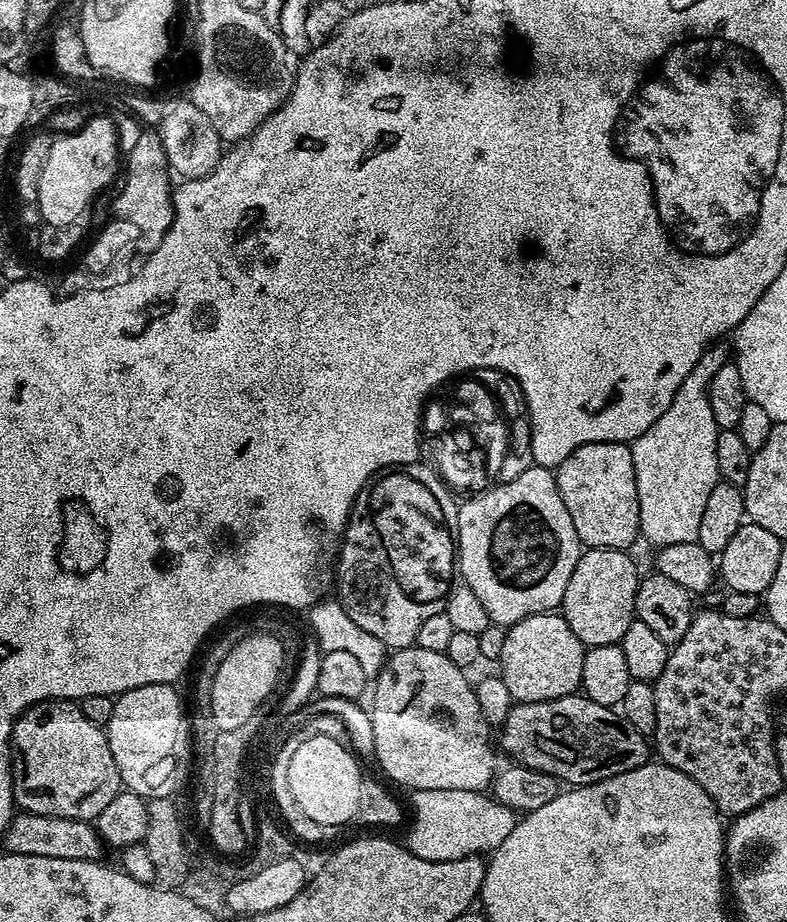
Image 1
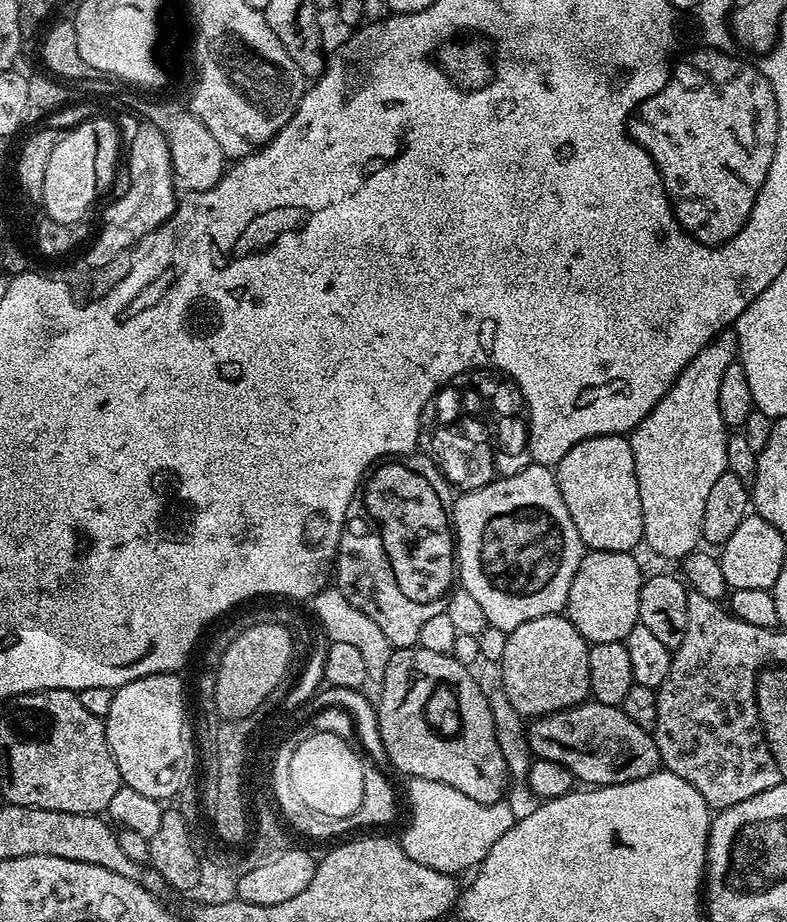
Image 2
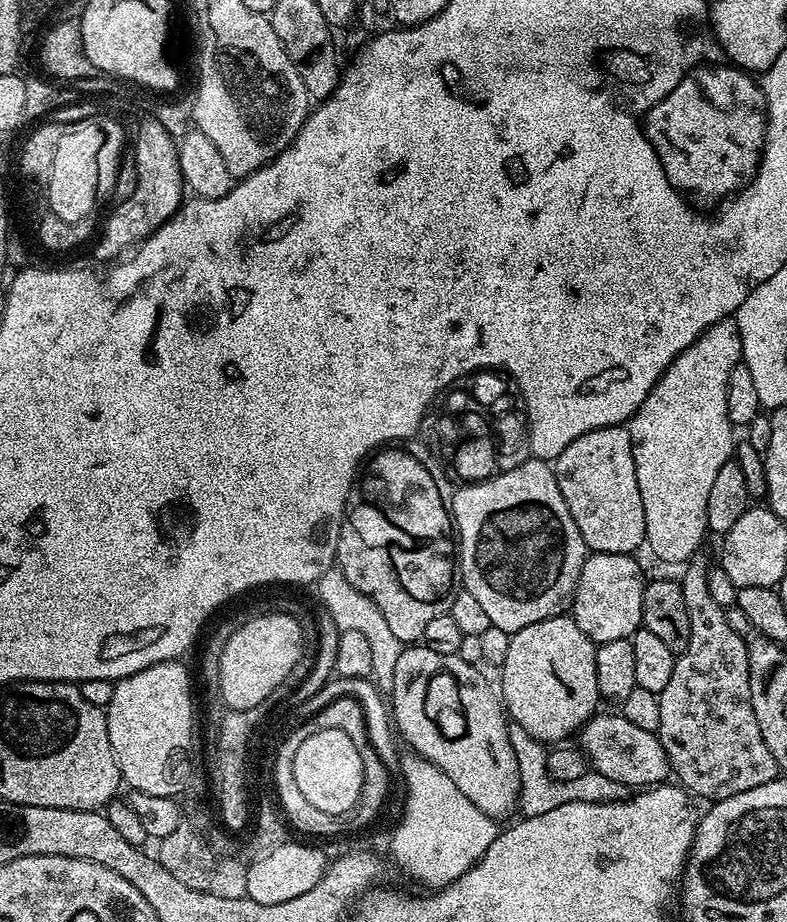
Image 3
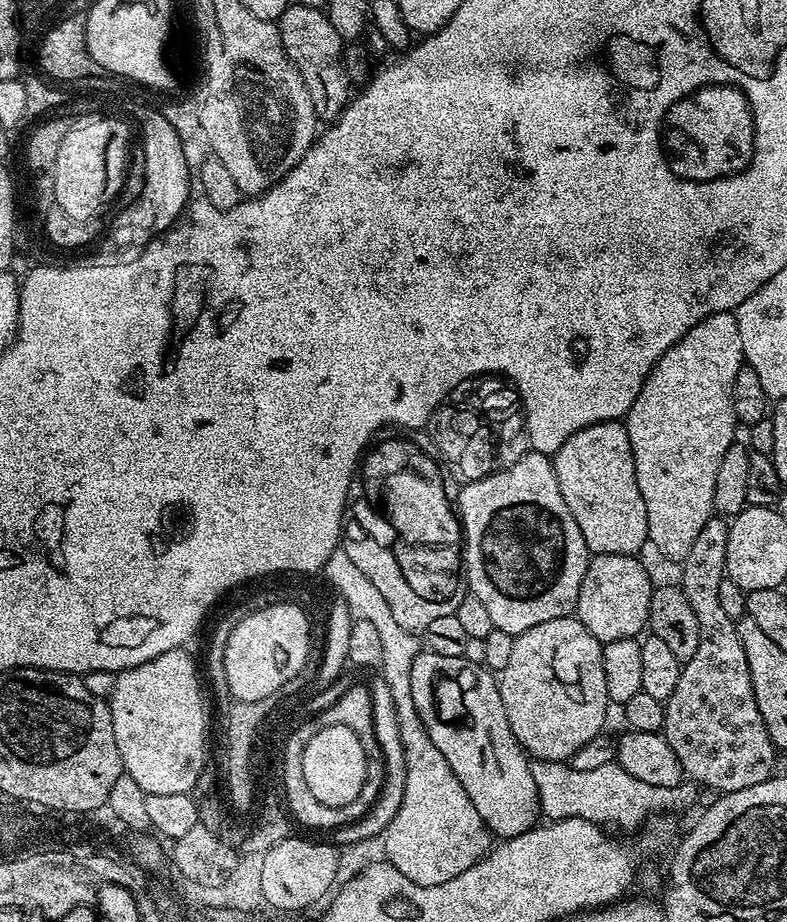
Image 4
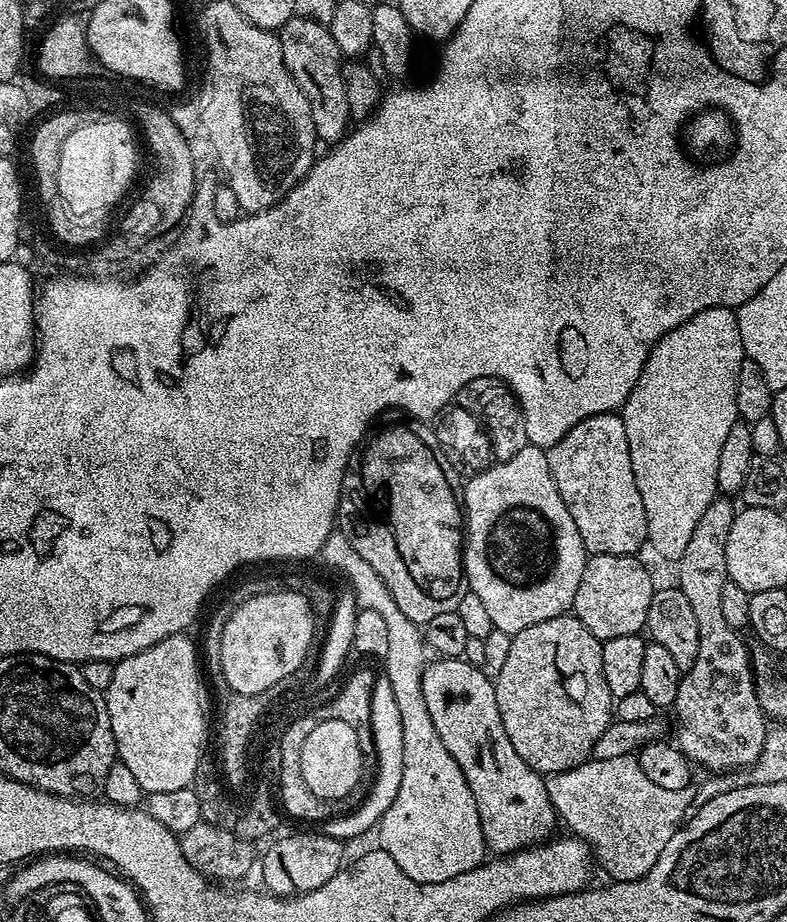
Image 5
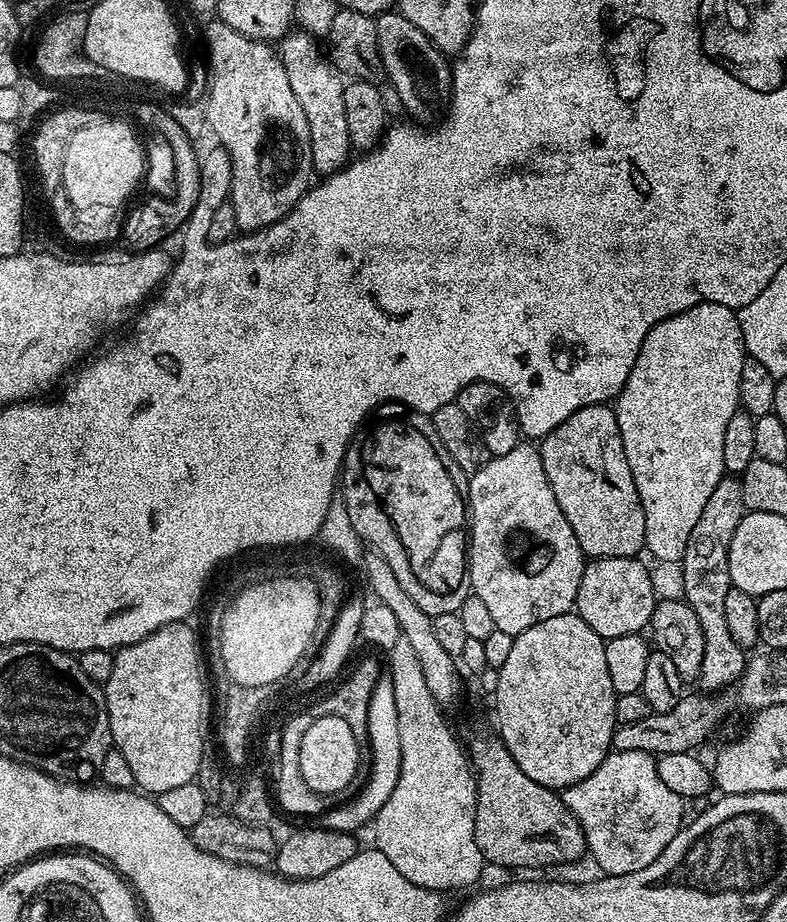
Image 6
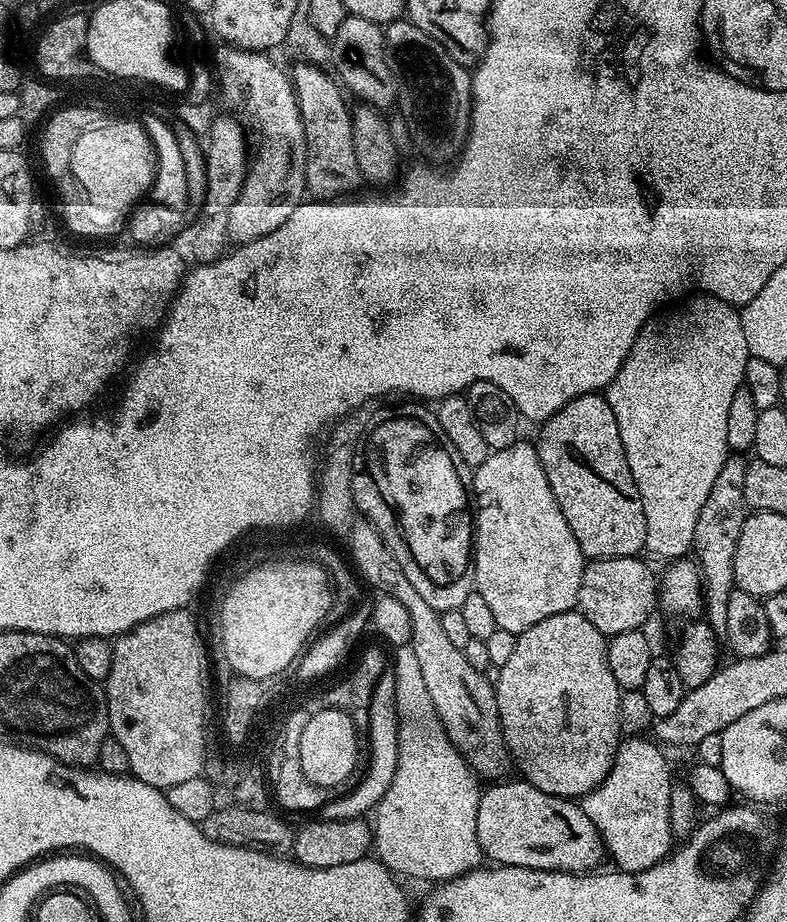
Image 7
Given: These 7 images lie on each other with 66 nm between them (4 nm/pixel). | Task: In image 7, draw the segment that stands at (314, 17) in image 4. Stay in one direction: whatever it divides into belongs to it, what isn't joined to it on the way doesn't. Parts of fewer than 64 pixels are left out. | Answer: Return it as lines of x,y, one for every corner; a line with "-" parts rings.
296,62
290,68
290,79
306,134
306,189
315,199
330,200
343,197
347,188
361,183
362,177
355,162
352,113
349,104
344,102
345,93
341,85
320,68
323,67
316,62

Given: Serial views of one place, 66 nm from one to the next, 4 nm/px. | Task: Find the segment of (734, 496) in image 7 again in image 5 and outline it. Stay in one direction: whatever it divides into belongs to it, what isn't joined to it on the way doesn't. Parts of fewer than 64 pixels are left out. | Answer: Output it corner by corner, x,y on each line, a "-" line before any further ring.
717,498
706,506
702,518
698,518
698,526
694,526
694,535
686,550
678,561
678,586
686,599
690,601
690,610
694,610
694,618
698,621
698,658
690,671
683,673
678,686
678,698
674,705
676,712
676,737
674,743
685,758
693,765
701,764
709,768
712,774
731,774
739,768
748,770
763,754
763,742
768,736
769,725
764,725
766,715
760,708
756,696
753,661
748,648
740,641
741,633
725,621
721,611
722,590
729,581
726,570
726,538
730,538
730,526
734,526
737,505
732,505
728,498

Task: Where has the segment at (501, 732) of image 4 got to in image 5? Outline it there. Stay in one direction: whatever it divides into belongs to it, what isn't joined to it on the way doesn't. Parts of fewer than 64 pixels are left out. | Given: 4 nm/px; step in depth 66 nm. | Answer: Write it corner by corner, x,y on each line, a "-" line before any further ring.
436,658
433,661
422,674
422,696
426,698
426,710
430,710
430,722
434,722
438,738
442,738
454,762
458,762
462,774
466,774
470,794
474,794
474,806
478,806
478,818
487,851
492,854
511,854
553,839
555,832
552,831
556,824
558,828
558,817
546,794
545,777
526,766
526,762
518,758
518,750
510,746
510,738
506,738
506,730
502,726
502,716
498,714
495,683
483,667
476,668
463,658

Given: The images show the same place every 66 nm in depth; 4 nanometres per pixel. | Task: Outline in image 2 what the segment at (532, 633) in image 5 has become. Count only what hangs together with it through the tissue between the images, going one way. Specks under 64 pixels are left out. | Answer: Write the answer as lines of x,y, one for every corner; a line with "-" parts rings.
567,615
547,616
546,618
534,618
534,622
522,622
520,629
520,692
504,692
506,698
510,698
510,706
518,710
522,718
539,718
548,716
552,712
563,712
566,708
575,708
576,705
585,703
590,696
590,662
588,661
589,643
582,634
568,621

